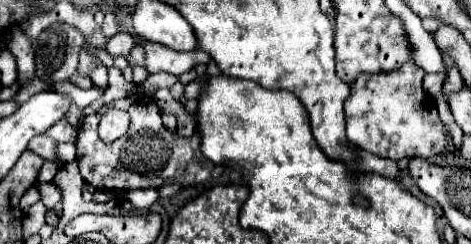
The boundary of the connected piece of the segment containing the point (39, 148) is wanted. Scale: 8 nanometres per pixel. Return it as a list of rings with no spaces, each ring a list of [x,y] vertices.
[[[40,134],[40,136],[32,138],[28,142],[28,150],[34,152],[36,156],[40,156],[44,162],[58,162],[60,160],[58,142],[48,134]]]

